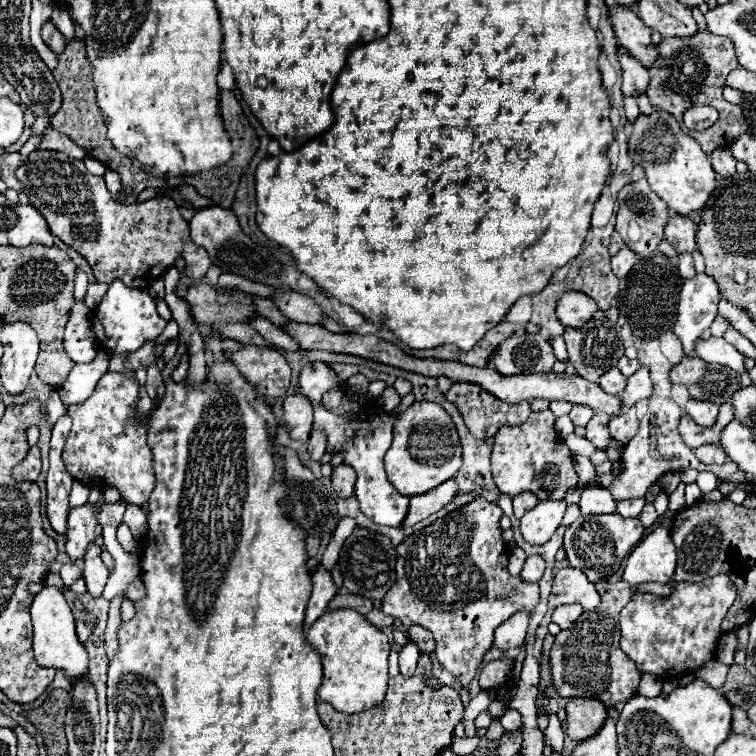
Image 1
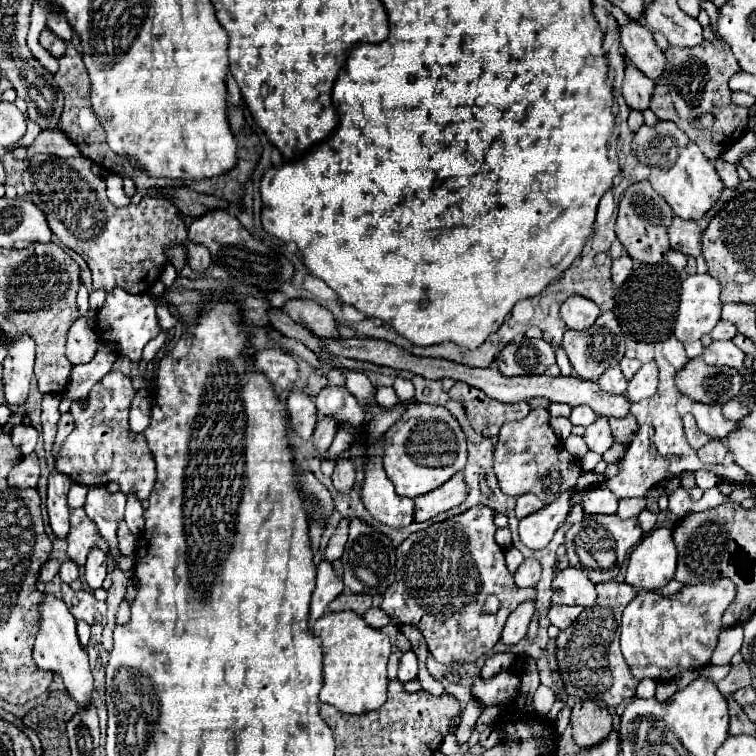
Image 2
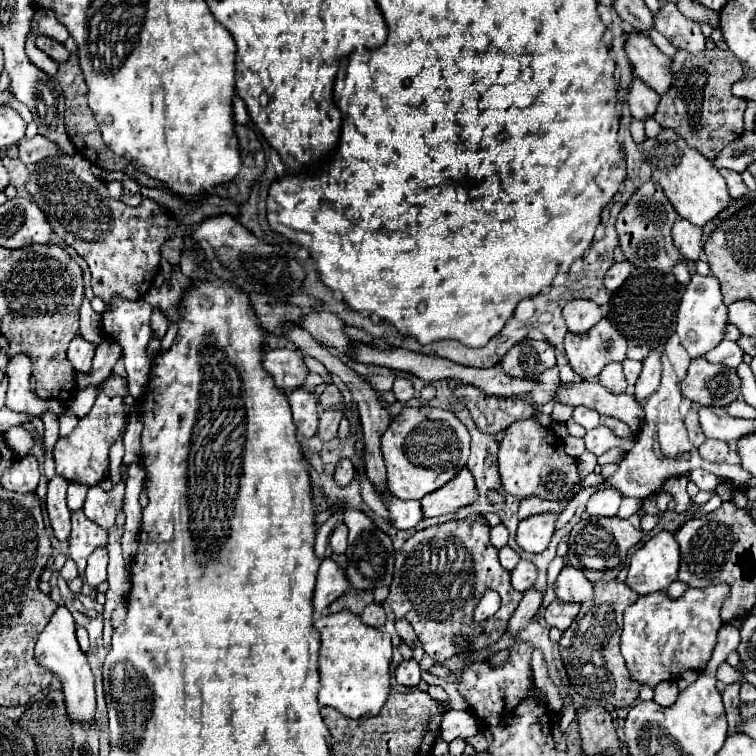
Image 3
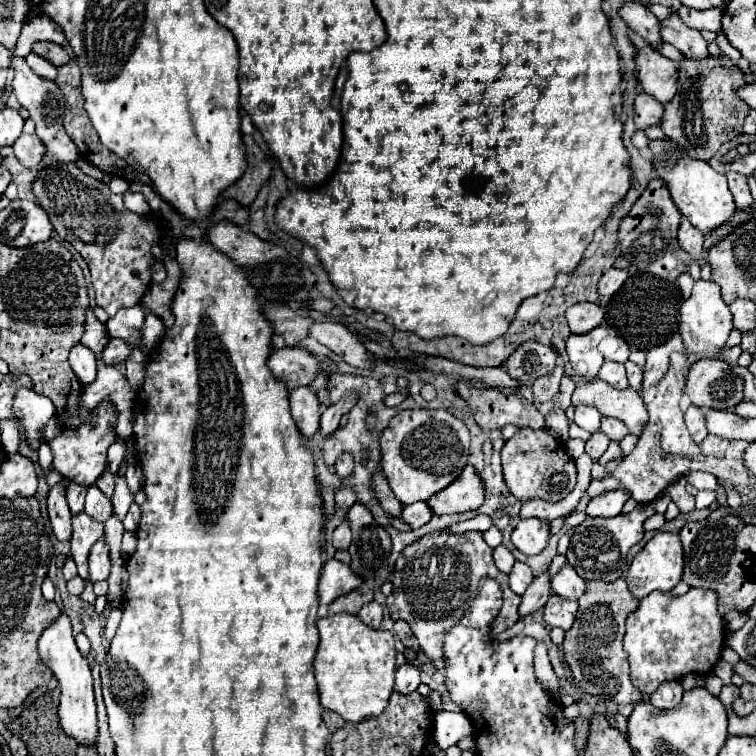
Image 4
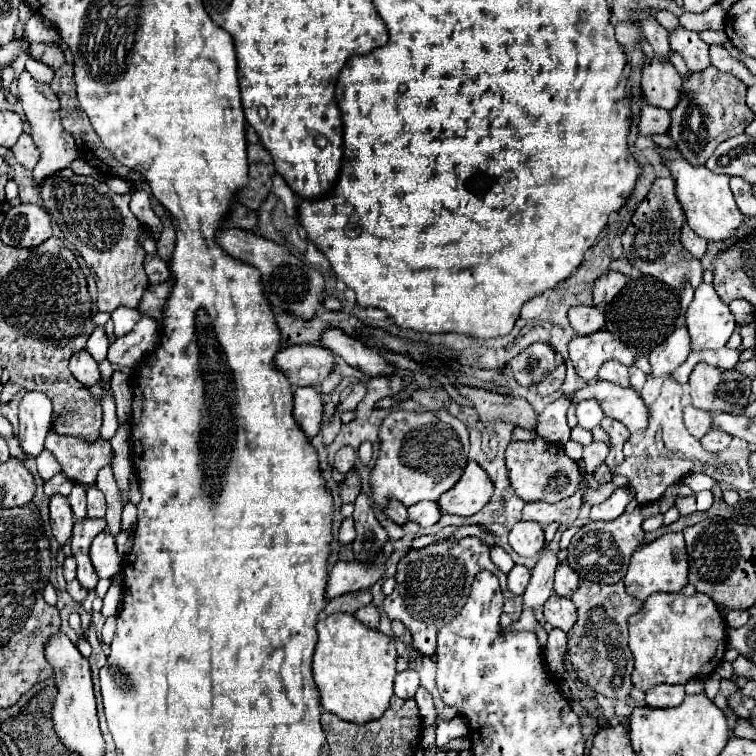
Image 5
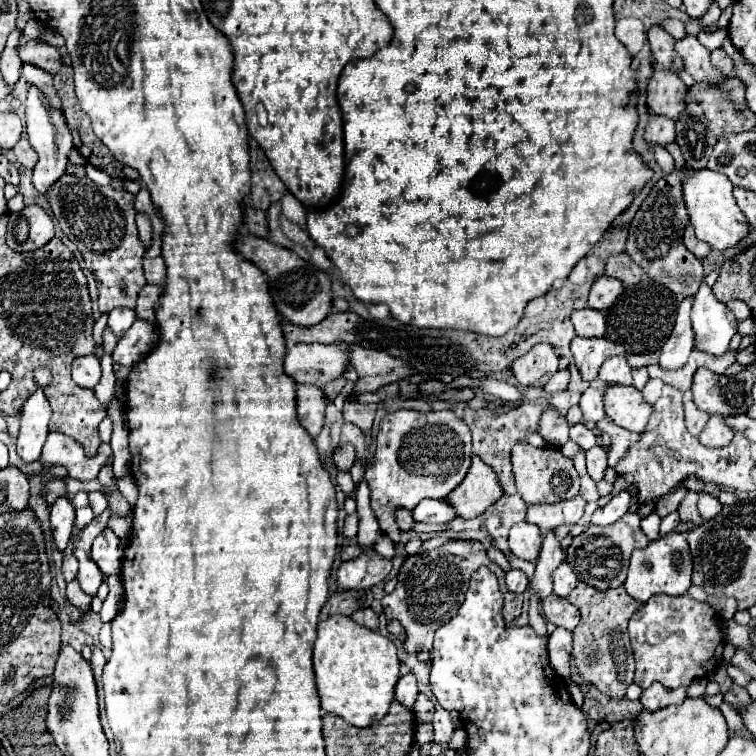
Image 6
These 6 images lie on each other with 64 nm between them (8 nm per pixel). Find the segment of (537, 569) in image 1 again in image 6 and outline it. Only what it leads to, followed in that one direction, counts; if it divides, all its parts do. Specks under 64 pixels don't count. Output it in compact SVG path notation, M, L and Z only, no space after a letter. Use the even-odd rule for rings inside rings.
M508 570L506 572L506 586L514 594L522 594L528 588L528 578L522 570Z

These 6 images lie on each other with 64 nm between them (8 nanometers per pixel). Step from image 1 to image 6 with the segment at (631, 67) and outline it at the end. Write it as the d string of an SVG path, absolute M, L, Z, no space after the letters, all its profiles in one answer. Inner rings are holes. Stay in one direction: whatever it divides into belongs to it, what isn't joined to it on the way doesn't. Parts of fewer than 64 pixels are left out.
M650 114L650 122L646 128L646 142L652 146L666 146L670 142L676 142L676 130L674 122L666 116Z

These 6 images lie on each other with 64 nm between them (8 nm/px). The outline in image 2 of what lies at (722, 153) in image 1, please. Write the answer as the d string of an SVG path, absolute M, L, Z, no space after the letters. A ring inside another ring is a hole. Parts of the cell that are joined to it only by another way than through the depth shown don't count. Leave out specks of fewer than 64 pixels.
M718 158L718 160L716 160L716 170L718 170L722 182L726 184L726 188L730 188L730 190L738 190L738 186L740 186L740 178L738 178L736 168L734 168L732 164L728 164L728 162L724 162L724 160Z

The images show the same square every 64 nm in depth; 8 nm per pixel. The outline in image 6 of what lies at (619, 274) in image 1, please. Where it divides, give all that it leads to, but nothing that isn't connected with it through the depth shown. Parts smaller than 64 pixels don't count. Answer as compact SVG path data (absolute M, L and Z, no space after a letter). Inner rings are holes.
M602 276L590 288L588 308L592 308L592 310L606 310L606 308L610 308L614 304L614 300L620 296L620 292L622 292L622 282L620 280Z

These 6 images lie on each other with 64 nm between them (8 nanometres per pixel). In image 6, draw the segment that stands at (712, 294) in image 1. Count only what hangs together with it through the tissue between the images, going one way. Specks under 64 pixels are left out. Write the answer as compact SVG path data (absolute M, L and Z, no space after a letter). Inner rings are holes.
M700 284L692 304L692 328L698 350L722 356L728 352L730 340L738 332L738 322L734 312L716 300L712 288Z

